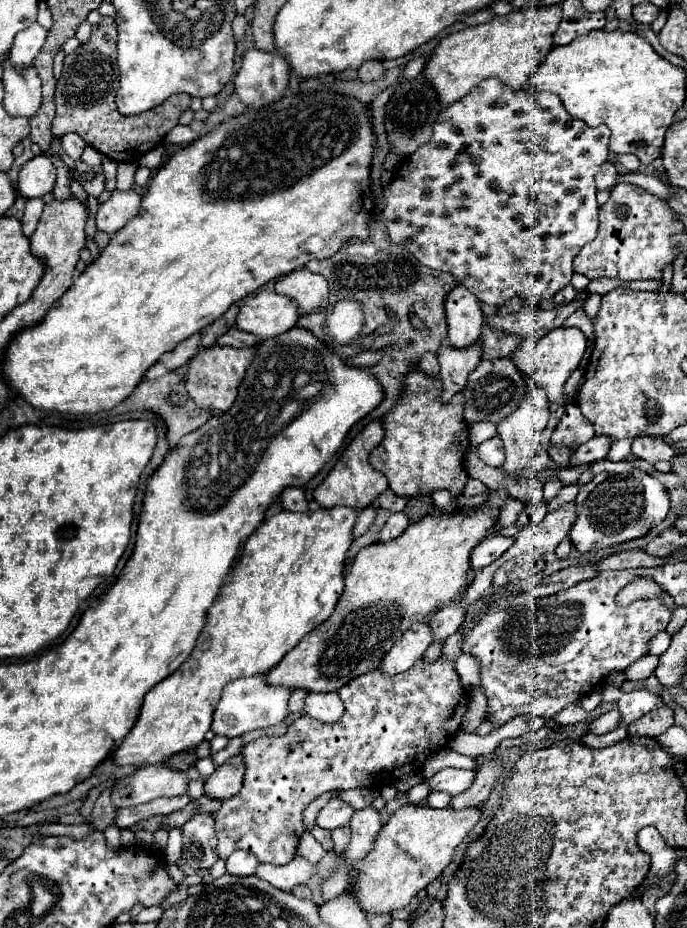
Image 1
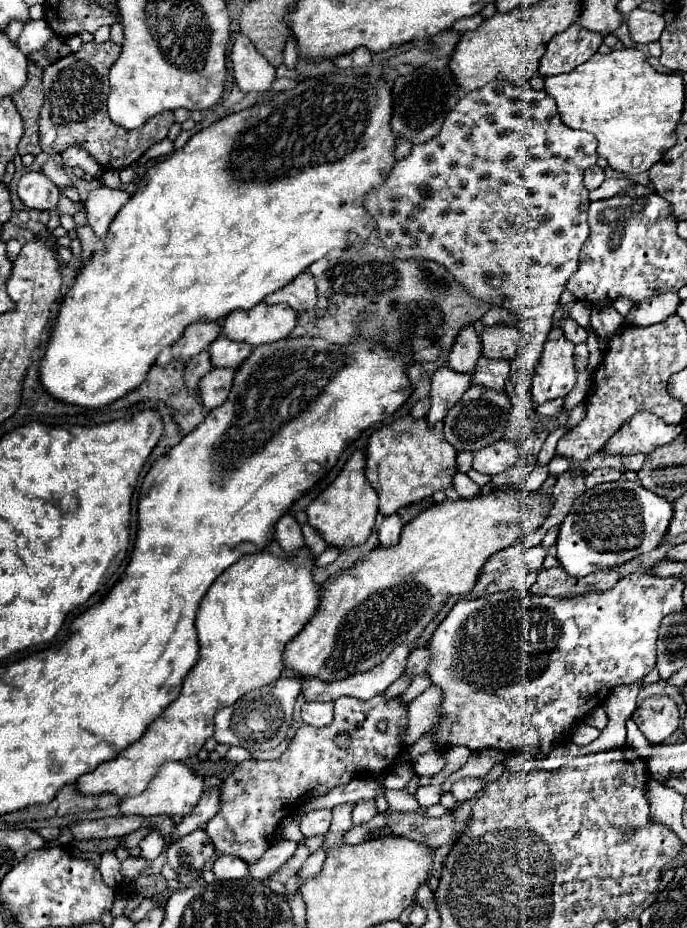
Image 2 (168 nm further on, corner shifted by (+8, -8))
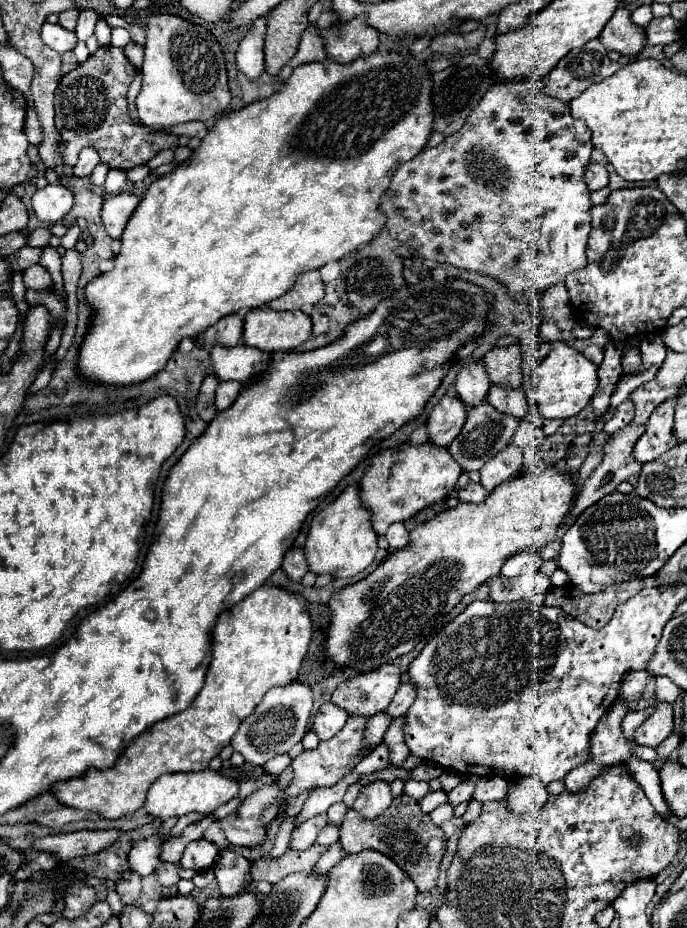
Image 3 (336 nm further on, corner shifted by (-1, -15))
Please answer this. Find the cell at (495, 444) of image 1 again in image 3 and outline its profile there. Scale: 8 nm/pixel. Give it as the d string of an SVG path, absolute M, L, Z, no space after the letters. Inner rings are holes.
M507 446L501 454L493 456L481 470L481 486L491 492L501 482L515 478L523 466L523 450L517 446Z

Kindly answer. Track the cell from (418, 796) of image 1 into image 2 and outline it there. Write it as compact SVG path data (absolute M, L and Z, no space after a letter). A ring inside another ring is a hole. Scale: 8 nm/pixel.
M438 773L438 779L434 779L432 785L428 785L428 787L418 787L418 791L416 791L416 801L420 803L422 809L426 809L428 805L438 803L438 799L440 799L440 785L444 783L444 779L446 779L446 775L440 775L440 773Z

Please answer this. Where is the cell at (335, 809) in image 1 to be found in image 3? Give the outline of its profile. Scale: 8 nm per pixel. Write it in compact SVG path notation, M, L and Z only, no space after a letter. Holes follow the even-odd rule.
M325 814L307 818L303 824L299 824L293 830L291 840L289 840L289 848L291 850L307 850L309 846L313 846L317 834L325 828L325 824L327 824L327 816Z

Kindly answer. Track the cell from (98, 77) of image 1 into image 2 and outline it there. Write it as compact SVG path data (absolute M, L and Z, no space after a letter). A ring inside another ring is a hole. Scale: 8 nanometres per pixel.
M84 43L78 53L70 53L44 69L44 107L40 113L40 147L44 153L62 153L66 147L78 145L86 149L104 171L130 167L142 157L154 143L162 141L174 123L172 111L164 111L152 117L146 125L126 131L116 127L106 111L108 99L108 69L120 55L120 45Z

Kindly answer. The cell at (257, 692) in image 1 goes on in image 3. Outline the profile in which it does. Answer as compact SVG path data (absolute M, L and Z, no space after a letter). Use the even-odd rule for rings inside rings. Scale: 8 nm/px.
M293 682L289 686L271 688L265 694L263 702L255 708L255 712L249 718L245 718L245 722L241 722L231 744L237 752L241 752L245 756L247 762L263 766L273 756L289 752L291 746L295 746L303 740L305 730L309 726L311 708L313 708L313 692L309 686L305 686L301 682Z

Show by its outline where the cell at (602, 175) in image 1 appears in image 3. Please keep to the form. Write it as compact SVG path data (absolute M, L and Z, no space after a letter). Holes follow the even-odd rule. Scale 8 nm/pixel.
M589 162L585 168L585 182L591 190L599 190L605 188L609 182L609 174L605 170L605 166L597 164L597 162Z

